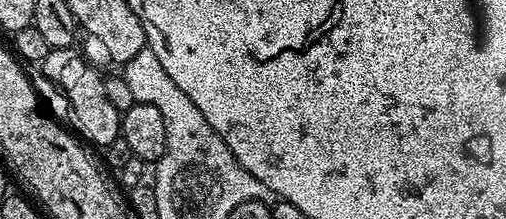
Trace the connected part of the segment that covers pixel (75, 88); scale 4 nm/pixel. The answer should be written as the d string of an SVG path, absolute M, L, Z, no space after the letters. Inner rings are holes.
M76 47L49 49L46 59L39 62L38 69L41 69L64 92L64 97L68 100L69 107L72 108L73 126L71 125L71 128L89 146L103 147L114 143L114 139L120 136L122 115L114 107L114 103L110 103L110 98L106 95L102 73L99 73L78 50L79 48Z

